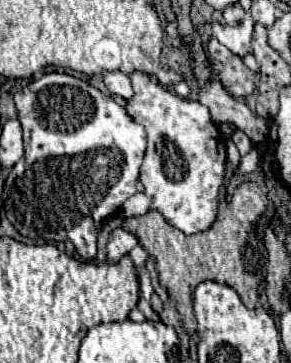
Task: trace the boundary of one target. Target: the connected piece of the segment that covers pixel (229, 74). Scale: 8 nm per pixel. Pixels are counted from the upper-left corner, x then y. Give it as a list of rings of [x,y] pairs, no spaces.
[[[214,38],[208,42],[208,52],[214,60],[212,64],[214,78],[220,80],[232,96],[248,96],[254,92],[256,74],[248,70],[236,54],[232,54],[226,46],[222,46]]]

